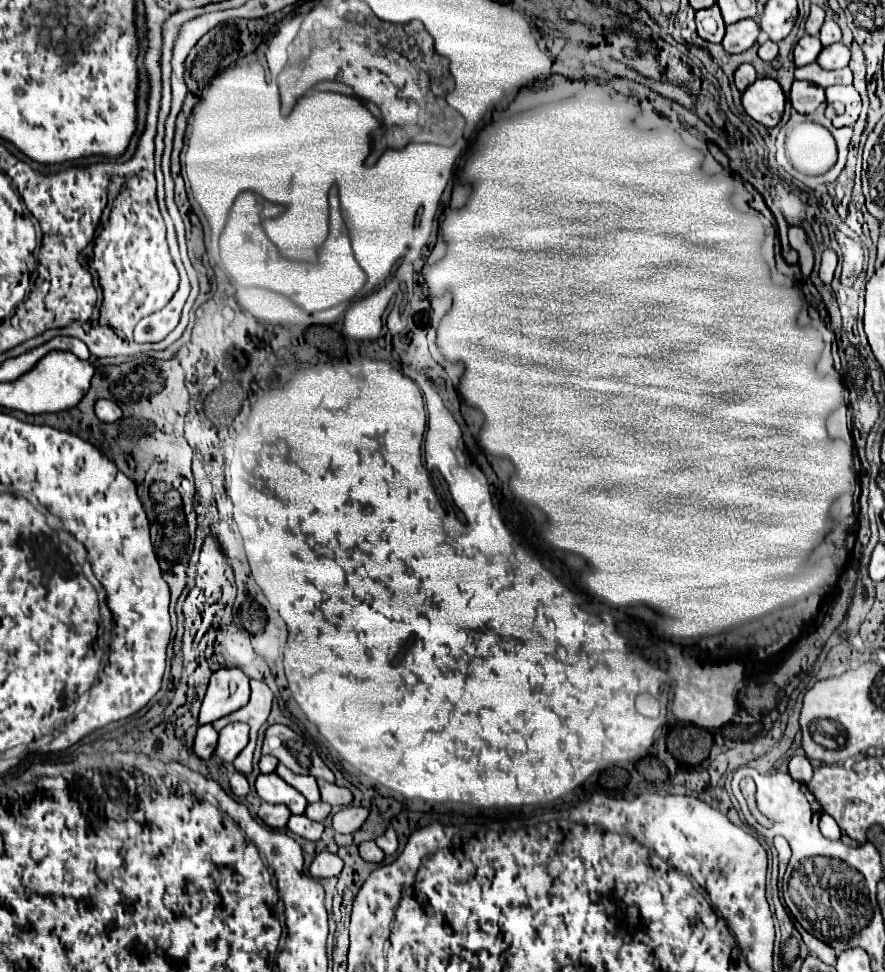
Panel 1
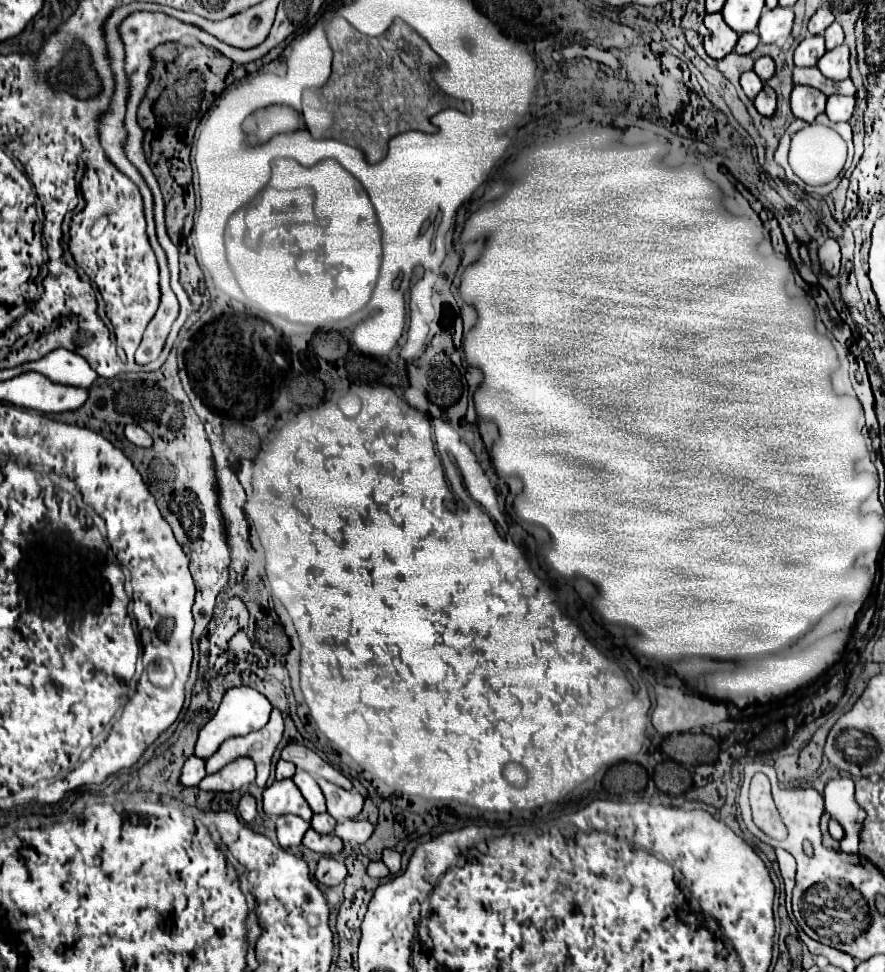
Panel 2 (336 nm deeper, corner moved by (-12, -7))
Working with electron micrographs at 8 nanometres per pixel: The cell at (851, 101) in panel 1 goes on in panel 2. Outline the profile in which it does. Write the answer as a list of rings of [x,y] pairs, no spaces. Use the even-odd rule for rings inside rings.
[[[834,94],[828,98],[826,114],[832,122],[848,122],[854,114],[854,108],[856,108],[856,96]]]

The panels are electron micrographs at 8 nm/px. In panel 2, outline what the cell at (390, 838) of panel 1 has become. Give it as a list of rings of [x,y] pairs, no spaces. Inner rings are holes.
[[[384,850],[382,854],[382,862],[390,868],[392,874],[396,874],[400,870],[400,854],[396,850]]]

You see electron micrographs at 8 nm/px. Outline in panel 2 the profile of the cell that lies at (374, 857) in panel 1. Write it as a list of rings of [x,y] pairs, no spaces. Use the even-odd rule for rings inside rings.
[[[370,862],[368,864],[368,874],[372,878],[386,878],[386,876],[390,876],[390,870],[384,862]]]

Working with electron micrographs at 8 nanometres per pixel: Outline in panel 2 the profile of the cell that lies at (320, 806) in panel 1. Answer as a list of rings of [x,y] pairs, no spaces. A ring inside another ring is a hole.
[[[324,812],[324,814],[314,814],[310,826],[312,826],[316,832],[320,832],[320,834],[332,834],[334,828],[336,828],[336,820],[334,820],[332,816],[328,816],[328,812]]]

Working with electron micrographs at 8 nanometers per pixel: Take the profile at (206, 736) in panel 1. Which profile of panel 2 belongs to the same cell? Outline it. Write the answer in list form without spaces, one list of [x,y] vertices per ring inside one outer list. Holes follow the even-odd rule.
[[[190,756],[182,768],[180,782],[184,786],[198,786],[198,782],[206,776],[206,760],[200,760],[198,756]]]

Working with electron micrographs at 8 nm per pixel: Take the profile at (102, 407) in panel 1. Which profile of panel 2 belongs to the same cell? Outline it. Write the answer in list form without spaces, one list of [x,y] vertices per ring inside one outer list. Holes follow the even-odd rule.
[[[128,424],[128,426],[124,428],[124,434],[126,434],[126,438],[128,438],[132,444],[136,444],[136,446],[150,446],[150,444],[152,444],[152,438],[148,436],[148,432],[146,432],[144,428],[140,428],[138,424]]]

